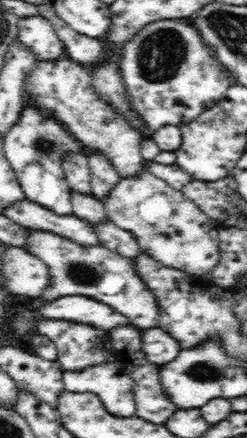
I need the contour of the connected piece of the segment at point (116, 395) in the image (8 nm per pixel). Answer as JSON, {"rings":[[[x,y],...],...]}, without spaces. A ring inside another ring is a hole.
{"rings":[[[112,362],[89,366],[79,371],[63,371],[65,389],[70,392],[93,392],[114,416],[134,416],[134,380],[120,372]]]}

